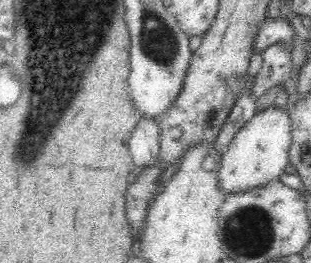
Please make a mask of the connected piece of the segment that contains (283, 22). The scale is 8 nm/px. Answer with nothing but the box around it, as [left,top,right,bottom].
[251,16,295,53]

